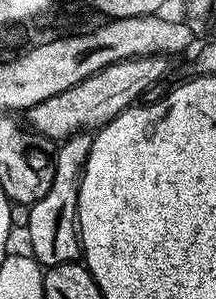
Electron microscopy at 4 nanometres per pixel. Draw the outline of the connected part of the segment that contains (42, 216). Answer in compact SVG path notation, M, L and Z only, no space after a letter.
M86 131L66 137L56 146L55 179L51 179L51 188L47 190L47 195L43 195L43 199L39 199L39 203L29 206L28 248L42 266L62 265L77 261L82 256L81 238L77 232L77 196L93 139L94 134Z

